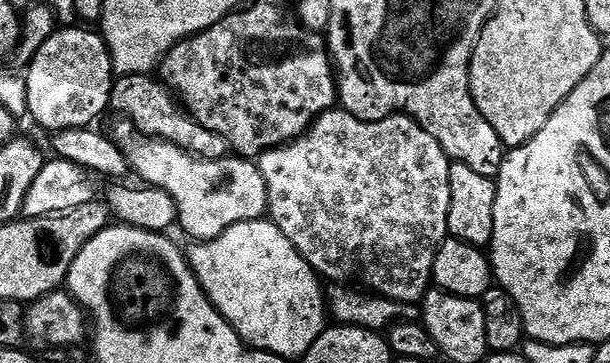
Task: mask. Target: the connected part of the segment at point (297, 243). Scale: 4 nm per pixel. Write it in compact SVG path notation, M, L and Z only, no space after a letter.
M342 108L328 110L302 138L280 146L278 150L267 150L257 159L259 171L267 185L267 209L270 221L274 222L275 227L290 240L293 248L297 248L297 252L303 255L303 259L311 265L316 274L324 279L336 278L339 281L336 283L339 284L362 284L368 291L381 294L385 298L393 298L396 302L404 304L422 303L427 297L428 290L432 289L437 252L449 236L447 217L451 199L449 196L451 164L452 161L441 148L441 144L437 144L437 140L433 140L433 136L429 136L427 129L414 118L400 112L380 122L366 122Z

